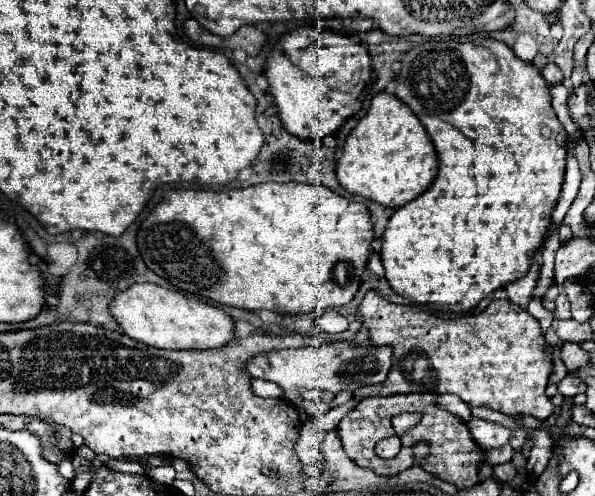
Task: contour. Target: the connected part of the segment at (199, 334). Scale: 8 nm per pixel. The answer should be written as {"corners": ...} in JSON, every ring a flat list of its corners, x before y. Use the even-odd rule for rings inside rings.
{"corners":[[139,283,119,293,111,305,111,313,125,335,157,349,217,349,235,337,235,321,223,309,153,283]]}

